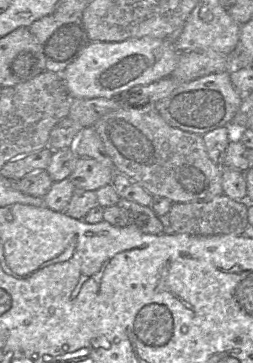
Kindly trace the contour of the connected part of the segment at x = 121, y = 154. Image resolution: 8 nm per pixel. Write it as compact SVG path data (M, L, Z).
M155 103L110 111L95 124L105 150L112 159L115 173L122 173L152 196L164 197L174 203L208 202L223 194L223 168L208 157L202 135L183 131L169 125L159 114Z

